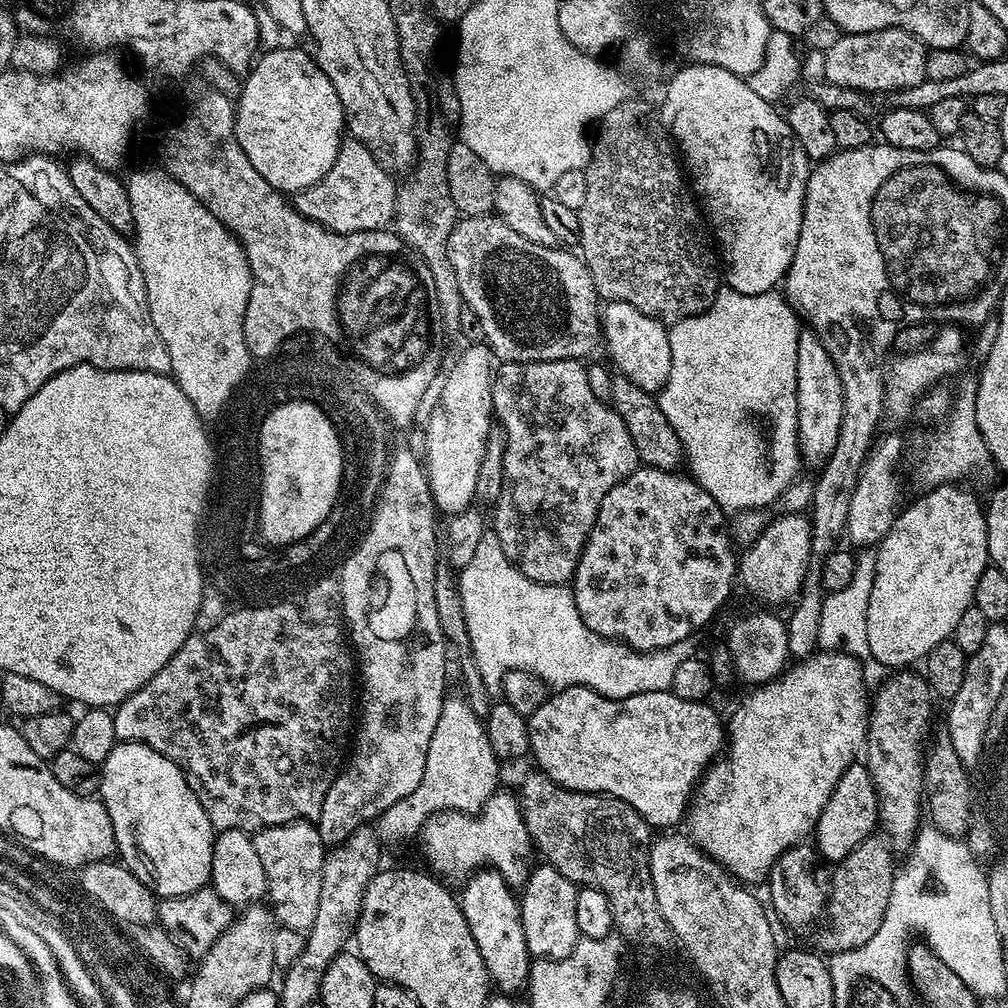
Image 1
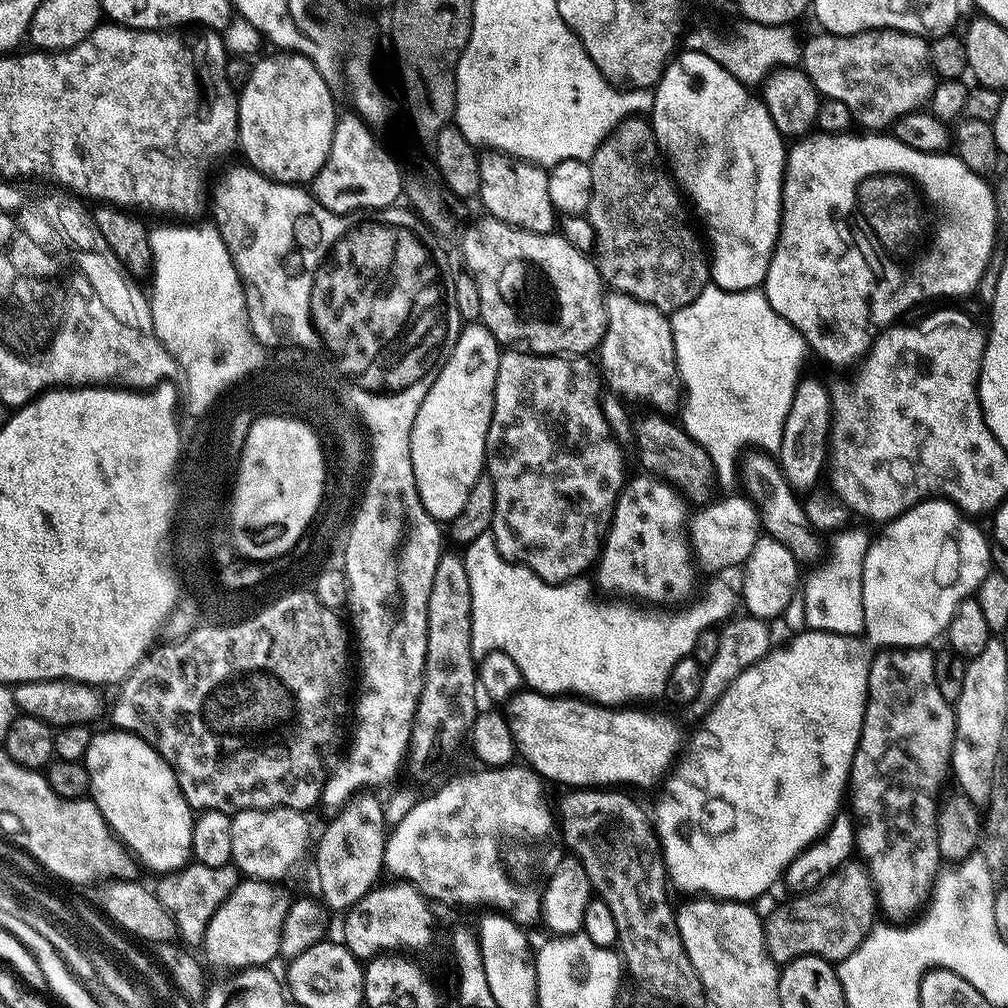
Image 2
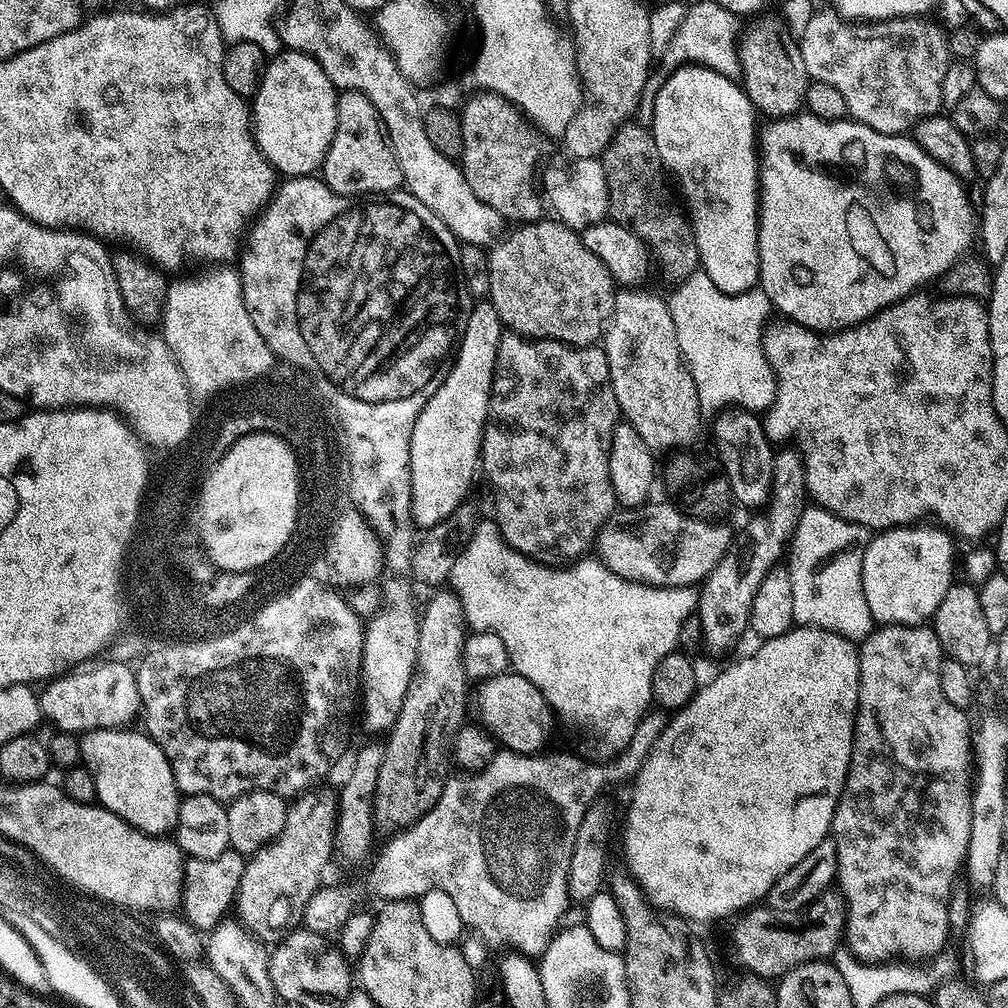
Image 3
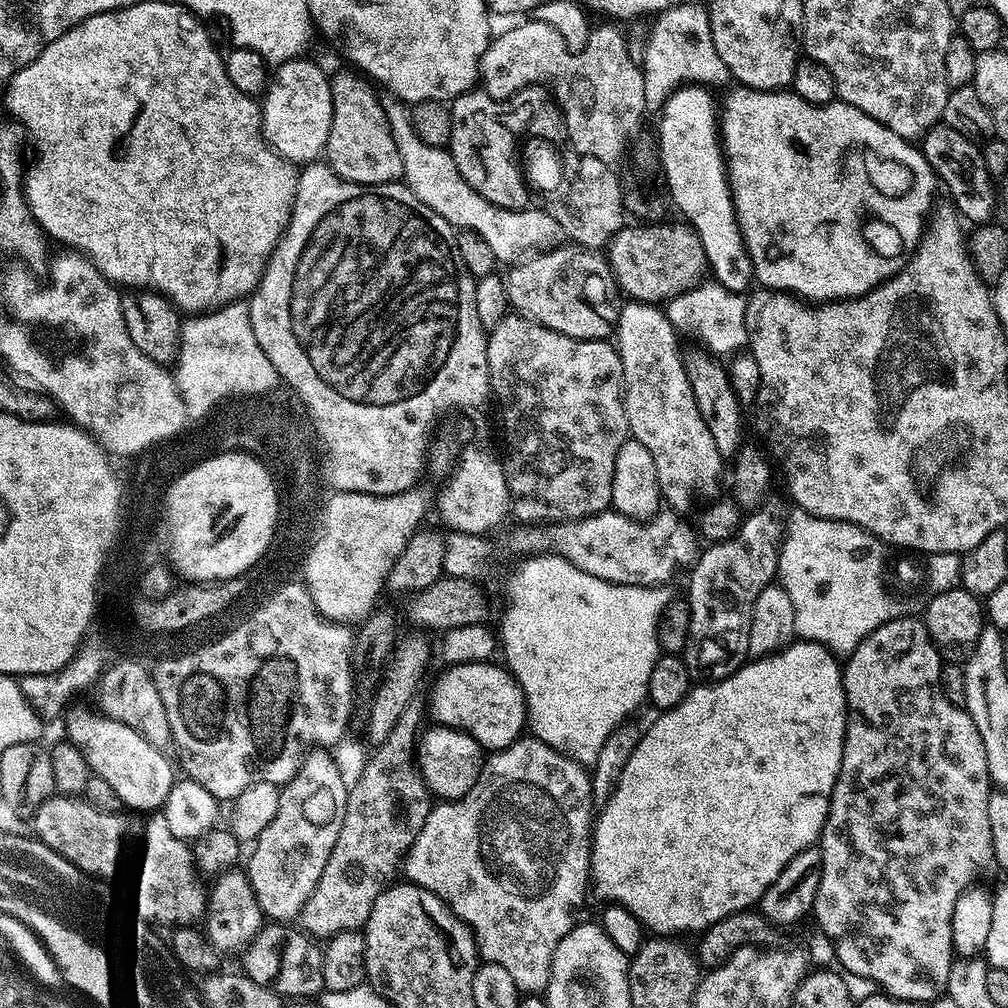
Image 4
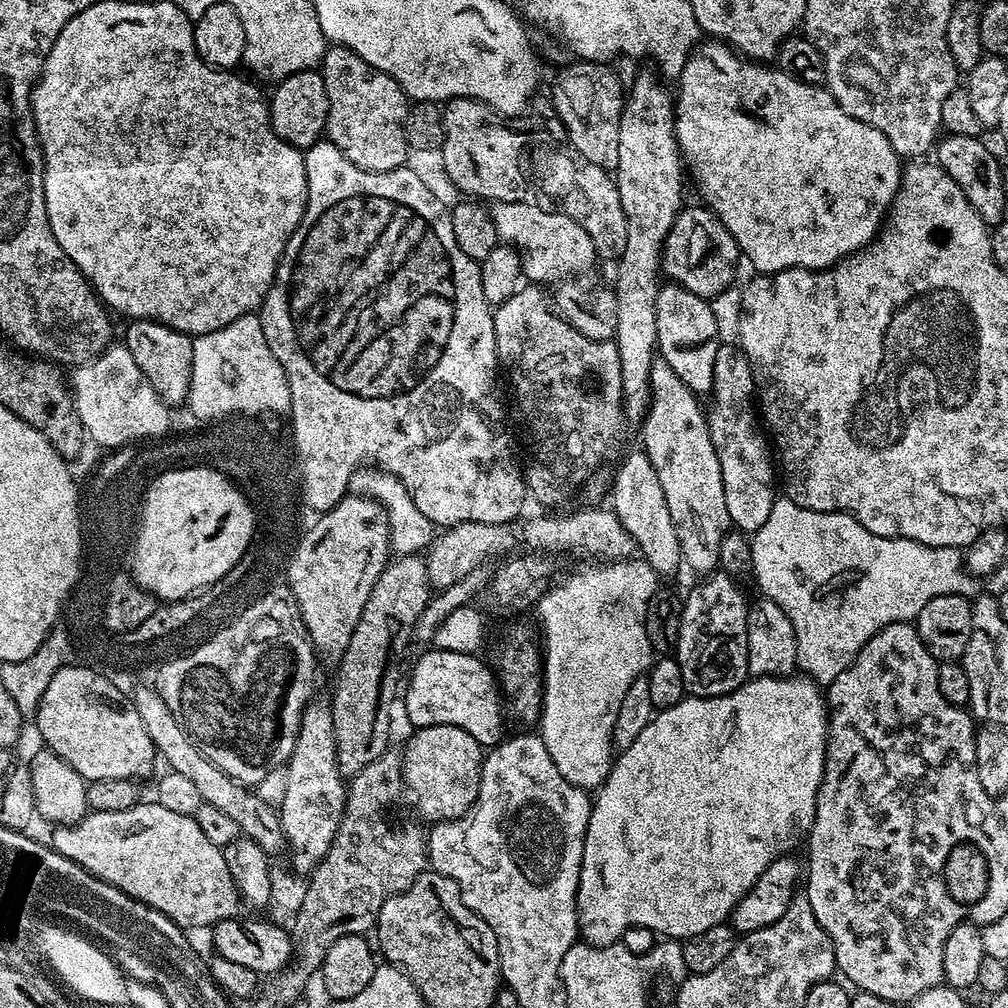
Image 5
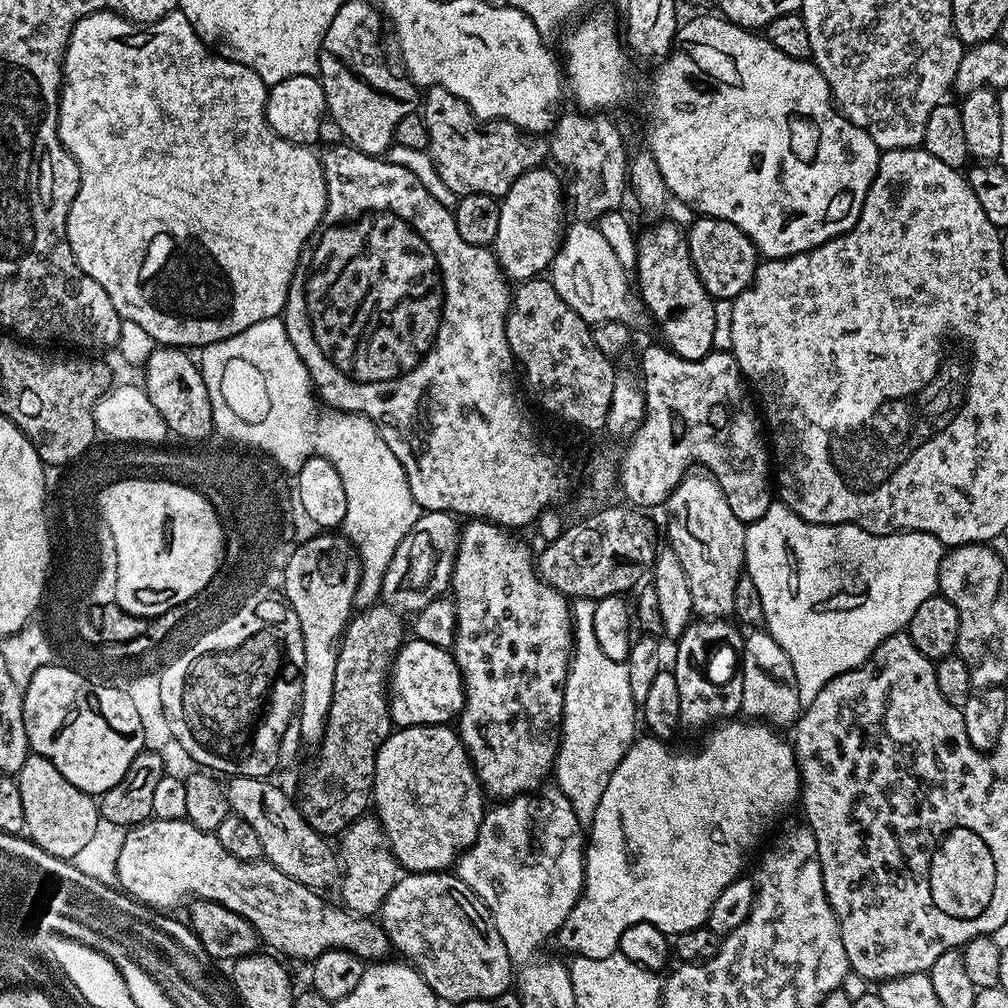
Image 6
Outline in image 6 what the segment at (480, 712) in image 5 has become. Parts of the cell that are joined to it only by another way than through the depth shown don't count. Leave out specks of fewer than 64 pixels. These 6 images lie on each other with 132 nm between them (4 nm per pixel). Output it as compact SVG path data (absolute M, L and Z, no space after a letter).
M415 638L405 639L400 645L390 673L388 709L393 725L401 728L419 724L451 725L459 717L464 705L464 680L447 648L430 646Z

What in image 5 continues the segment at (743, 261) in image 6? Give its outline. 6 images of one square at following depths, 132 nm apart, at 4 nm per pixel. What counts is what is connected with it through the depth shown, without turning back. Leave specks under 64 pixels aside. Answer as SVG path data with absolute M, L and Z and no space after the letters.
M681 207L674 226L664 243L662 272L669 281L683 286L694 294L711 298L733 287L736 267L742 264L742 253L735 238L712 211L711 207Z

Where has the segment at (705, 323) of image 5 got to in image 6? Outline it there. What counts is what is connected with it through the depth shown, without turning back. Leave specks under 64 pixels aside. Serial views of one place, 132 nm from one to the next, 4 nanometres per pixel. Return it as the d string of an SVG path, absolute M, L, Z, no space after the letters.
M664 220L661 224L650 225L644 233L639 233L634 280L643 307L645 304L649 314L656 319L664 335L663 343L669 350L683 360L701 360L713 351L716 306L712 295L698 278L698 270L690 258L690 246L683 227L680 229L674 221Z

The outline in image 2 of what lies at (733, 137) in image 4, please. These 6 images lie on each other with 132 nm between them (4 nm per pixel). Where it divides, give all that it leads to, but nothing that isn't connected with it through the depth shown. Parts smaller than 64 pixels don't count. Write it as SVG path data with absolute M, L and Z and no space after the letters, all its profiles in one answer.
M817 131L815 134L805 135L803 138L797 139L796 144L787 149L786 159L784 162L784 189L782 190L782 198L780 199L780 233L776 239L776 248L772 252L770 258L770 266L768 273L762 285L762 291L765 298L770 302L770 306L774 306L774 310L778 310L778 314L782 314L782 318L786 318L786 322L790 322L790 326L794 326L804 339L805 345L809 349L812 348L825 360L828 364L852 364L863 357L868 351L881 331L889 326L895 325L901 319L903 312L911 310L915 304L923 302L927 296L972 296L977 291L979 279L982 278L982 272L986 269L987 260L990 258L994 247L997 245L996 232L998 233L998 225L996 221L995 196L993 193L993 185L989 183L985 177L977 174L974 170L970 170L966 166L966 162L959 160L955 154L941 154L939 152L919 152L910 146L906 146L902 142L898 142L896 137L891 134L860 134L864 136L852 136L853 134L837 134L834 132Z

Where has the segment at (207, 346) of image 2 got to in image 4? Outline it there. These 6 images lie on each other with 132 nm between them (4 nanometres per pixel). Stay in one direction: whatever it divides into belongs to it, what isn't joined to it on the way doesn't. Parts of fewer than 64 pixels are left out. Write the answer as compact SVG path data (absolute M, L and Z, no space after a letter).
M247 303L228 304L217 312L196 314L189 320L192 321L189 324L187 321L180 330L180 355L174 368L174 379L180 396L190 405L192 412L205 412L208 404L216 401L216 396L231 394L233 390L248 390L250 396L258 396L275 389L272 387L278 384L278 377L270 358L266 358L262 346L258 346L254 338L254 326L250 322Z

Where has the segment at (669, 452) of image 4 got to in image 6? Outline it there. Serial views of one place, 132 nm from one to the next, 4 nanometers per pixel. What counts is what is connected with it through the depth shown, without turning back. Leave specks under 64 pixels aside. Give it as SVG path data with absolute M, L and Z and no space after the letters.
M700 470L680 479L676 489L668 495L667 508L667 543L674 554L678 554L682 570L686 570L686 583L690 586L690 598L694 601L693 613L705 620L731 617L734 610L734 586L738 586L738 578L745 571L746 525L734 518L734 510L730 510L730 502L726 502L726 494L716 479Z

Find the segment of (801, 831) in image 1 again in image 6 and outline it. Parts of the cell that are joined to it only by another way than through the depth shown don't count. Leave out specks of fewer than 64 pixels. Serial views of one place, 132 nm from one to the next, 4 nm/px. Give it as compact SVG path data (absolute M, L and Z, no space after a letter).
M733 718L723 721L707 733L708 741L697 752L671 752L665 741L644 734L632 745L630 750L618 762L614 774L610 774L610 782L606 782L606 790L602 793L602 802L598 802L598 810L594 810L594 818L586 832L586 847L584 850L584 890L580 899L570 910L566 922L554 937L554 944L566 951L572 952L573 957L610 958L610 954L618 951L622 934L630 930L638 922L650 922L650 926L658 926L669 937L675 938L678 933L694 930L707 925L710 906L718 899L718 894L730 886L739 876L745 875L748 855L760 844L760 839L772 828L772 823L802 796L800 787L800 767L796 764L796 754L791 743L783 740L781 733L771 724L753 722L748 718Z

